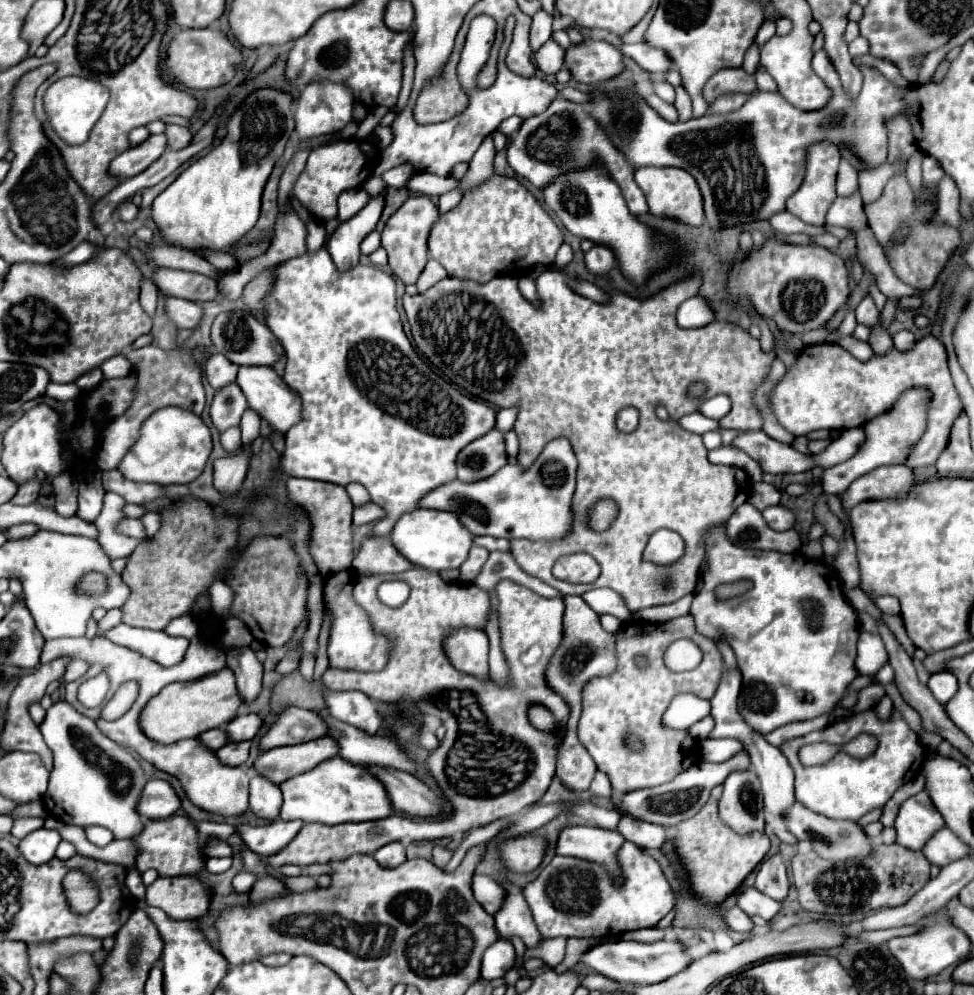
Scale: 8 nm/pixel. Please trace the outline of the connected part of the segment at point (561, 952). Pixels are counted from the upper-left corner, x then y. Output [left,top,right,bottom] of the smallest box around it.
[521,937,567,968]

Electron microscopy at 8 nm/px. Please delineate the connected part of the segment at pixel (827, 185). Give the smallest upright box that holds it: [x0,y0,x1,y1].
[787,142,839,226]

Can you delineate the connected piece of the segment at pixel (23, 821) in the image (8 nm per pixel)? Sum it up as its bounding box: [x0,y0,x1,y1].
[11,818,43,840]

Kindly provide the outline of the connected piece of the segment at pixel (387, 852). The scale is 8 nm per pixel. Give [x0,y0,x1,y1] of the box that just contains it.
[373,842,407,868]

